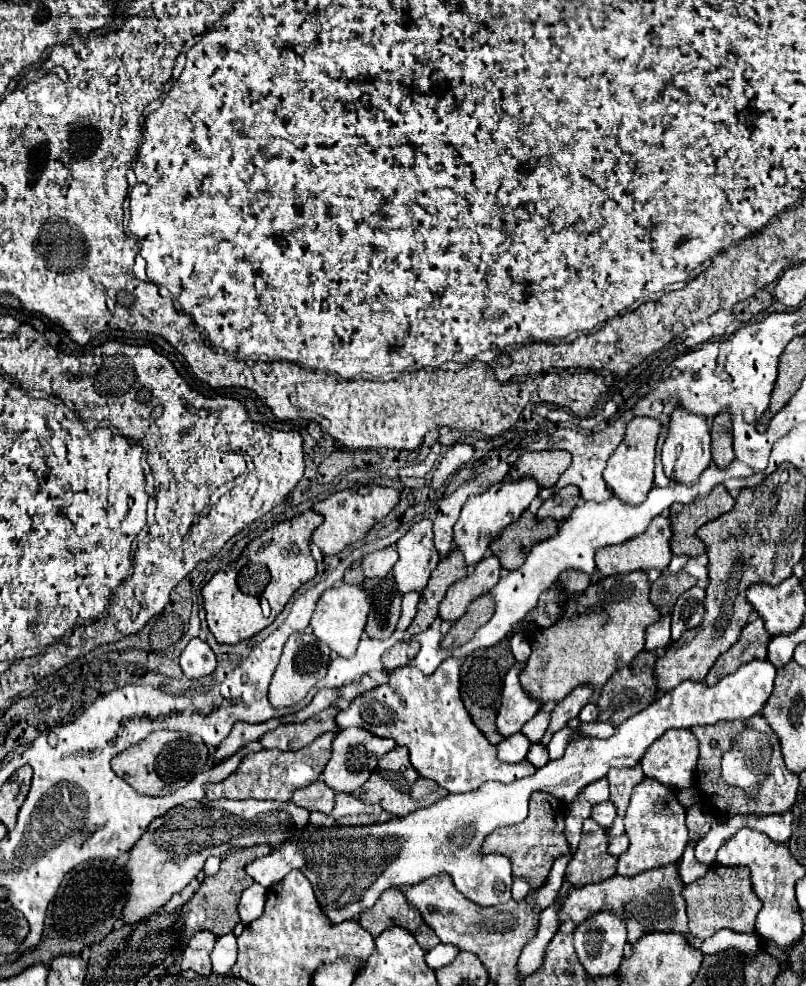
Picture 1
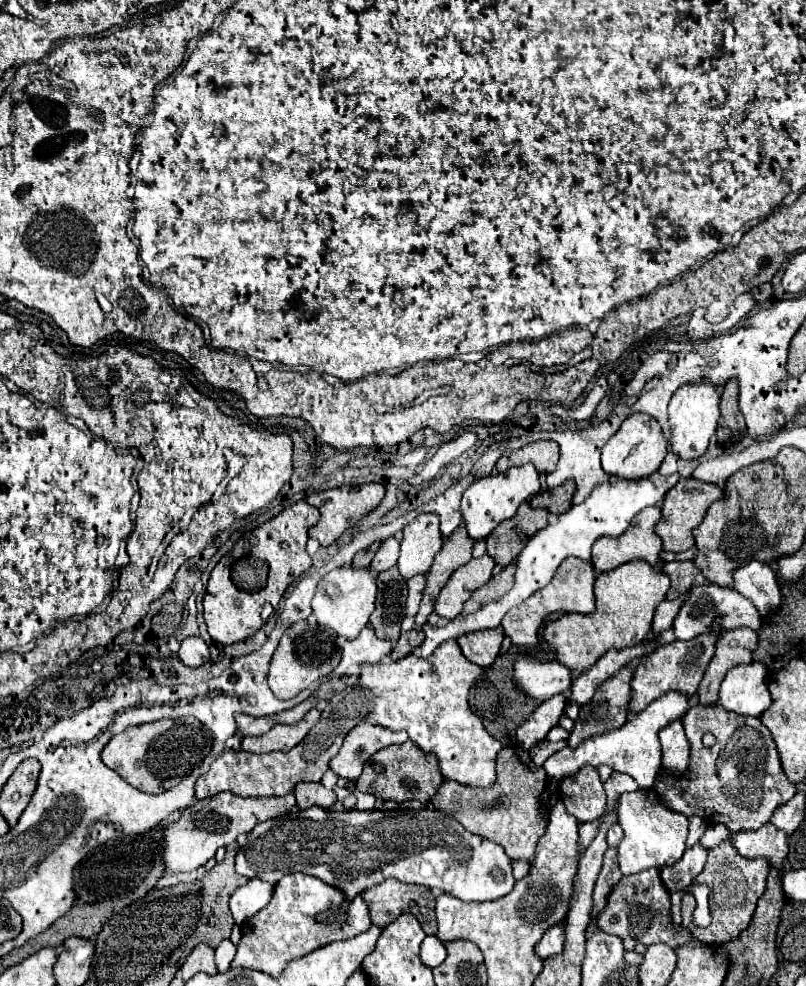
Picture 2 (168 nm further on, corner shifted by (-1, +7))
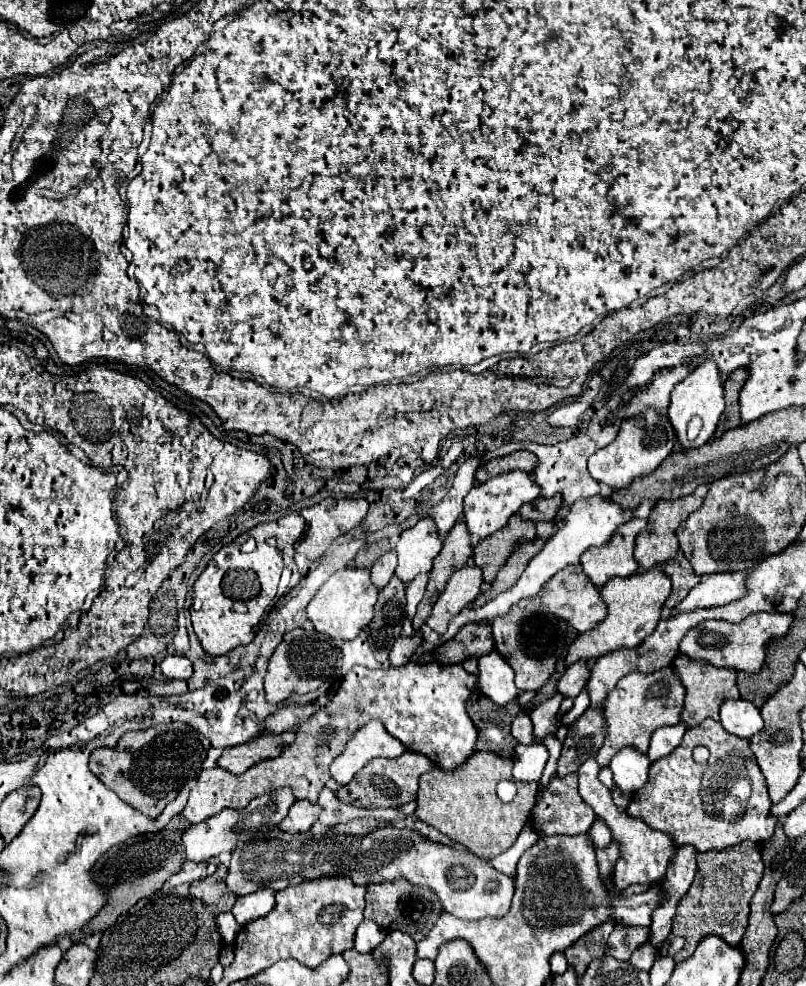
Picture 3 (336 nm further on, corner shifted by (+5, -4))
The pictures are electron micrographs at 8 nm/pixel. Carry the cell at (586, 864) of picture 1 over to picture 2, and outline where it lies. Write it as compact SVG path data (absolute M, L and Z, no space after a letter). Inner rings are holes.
M608 849L604 853L604 863L602 863L602 869L600 869L600 875L596 879L596 885L594 885L594 909L592 909L592 919L596 917L596 913L604 907L604 901L612 889L612 885L616 885L616 881L620 881L622 873L620 873L620 867L618 867L618 861L616 861L616 849Z

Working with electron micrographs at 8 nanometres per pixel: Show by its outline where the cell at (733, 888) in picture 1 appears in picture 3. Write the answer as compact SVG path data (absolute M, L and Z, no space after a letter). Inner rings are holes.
M750 840L734 844L726 850L698 852L696 862L698 862L696 878L694 878L690 890L686 892L684 900L678 904L678 912L674 916L674 924L672 924L668 942L664 942L660 946L660 954L668 956L668 946L670 946L672 938L682 936L686 940L686 946L674 956L676 964L686 960L696 950L698 940L702 940L704 936L710 936L710 934L720 936L730 946L740 944L742 934L748 926L750 898L754 896L758 882L762 880L762 872L764 872L760 844L750 842Z

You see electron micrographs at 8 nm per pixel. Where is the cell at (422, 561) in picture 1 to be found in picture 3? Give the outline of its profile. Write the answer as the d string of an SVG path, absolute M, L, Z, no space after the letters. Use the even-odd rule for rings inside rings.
M430 516L418 520L416 526L404 530L396 544L398 554L398 568L396 576L408 584L418 574L430 572L432 562L442 548L442 540L438 536L436 524Z

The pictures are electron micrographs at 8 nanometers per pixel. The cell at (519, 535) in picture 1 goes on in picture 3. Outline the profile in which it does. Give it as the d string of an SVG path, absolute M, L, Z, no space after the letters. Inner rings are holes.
M514 514L506 528L494 532L494 536L486 536L486 540L480 540L474 548L474 562L482 570L484 582L492 582L496 572L504 566L508 556L514 548L518 548L524 542L530 542L536 538L536 528L532 520L524 520L518 514Z

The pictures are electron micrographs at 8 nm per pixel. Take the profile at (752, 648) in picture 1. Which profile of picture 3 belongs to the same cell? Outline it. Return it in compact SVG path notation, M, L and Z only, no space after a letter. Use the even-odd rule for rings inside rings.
M678 654L672 662L672 668L674 672L678 674L682 686L686 688L686 698L684 698L684 710L682 710L682 722L692 728L692 726L698 726L698 722L706 720L706 718L714 718L718 720L718 712L720 712L720 706L726 702L726 700L738 700L740 698L740 692L736 688L736 672L730 672L730 670L720 670L720 668L714 668L710 664L698 664L694 660L686 660L686 656Z

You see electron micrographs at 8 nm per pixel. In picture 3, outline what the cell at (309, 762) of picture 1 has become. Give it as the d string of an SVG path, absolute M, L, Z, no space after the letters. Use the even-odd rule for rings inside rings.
M410 662L388 670L354 666L344 676L344 682L336 694L332 694L330 702L296 728L296 740L278 758L262 760L238 776L222 768L204 770L198 776L196 786L190 790L182 816L192 824L198 824L210 816L216 816L224 808L242 810L252 798L274 792L282 786L290 786L296 800L316 804L324 784L330 780L330 762L342 754L352 734L372 718L382 720L386 730L394 734L410 752L420 752L436 766L454 770L466 762L476 744L476 728L466 712L466 700L474 688L474 676L460 664L440 666L438 662Z

